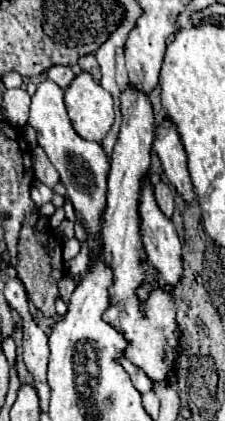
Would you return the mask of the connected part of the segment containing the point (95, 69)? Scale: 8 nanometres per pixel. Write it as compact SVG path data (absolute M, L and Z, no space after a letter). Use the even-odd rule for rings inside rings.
M85 56L85 58L81 58L79 66L81 66L85 72L93 74L93 78L95 78L97 82L101 80L101 70L99 70L99 64L97 64L97 58L95 58L95 56Z

